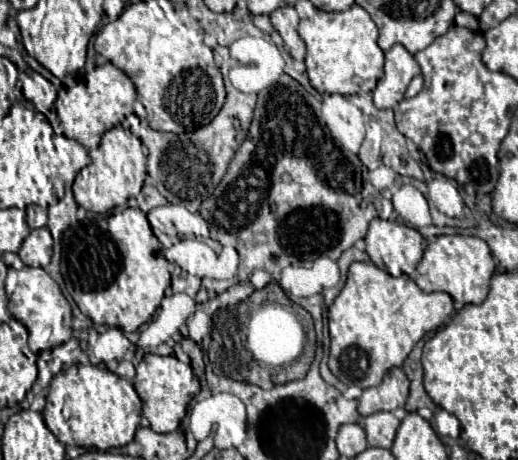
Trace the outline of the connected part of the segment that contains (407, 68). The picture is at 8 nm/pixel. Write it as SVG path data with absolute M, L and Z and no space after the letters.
M396 44L386 52L384 76L378 80L374 88L374 106L376 108L394 108L402 98L404 92L414 76L420 74L420 66L414 56L402 46Z

